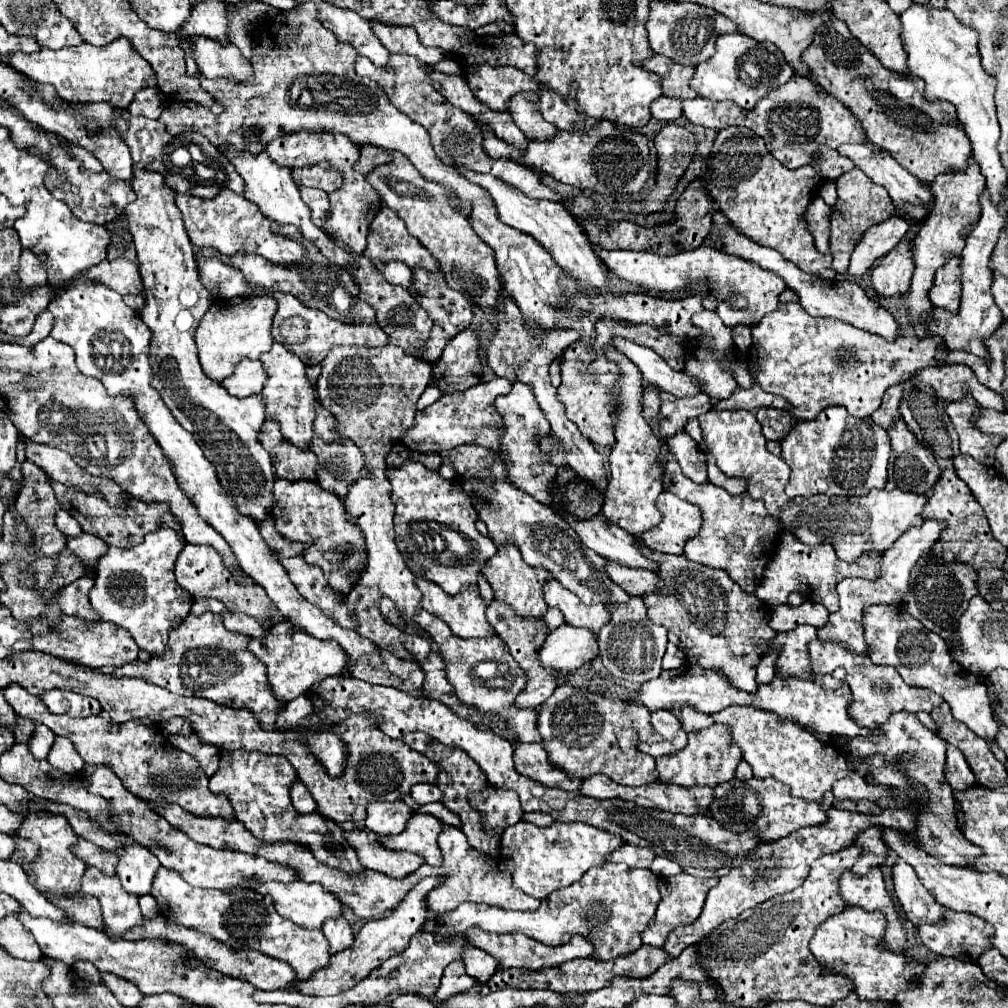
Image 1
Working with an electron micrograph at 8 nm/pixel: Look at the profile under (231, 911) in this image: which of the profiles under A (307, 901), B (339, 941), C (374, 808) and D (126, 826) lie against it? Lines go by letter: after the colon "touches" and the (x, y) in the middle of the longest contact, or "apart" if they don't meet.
A: touches (280, 914)
B: touches (327, 940)
C: apart
D: touches (200, 886)

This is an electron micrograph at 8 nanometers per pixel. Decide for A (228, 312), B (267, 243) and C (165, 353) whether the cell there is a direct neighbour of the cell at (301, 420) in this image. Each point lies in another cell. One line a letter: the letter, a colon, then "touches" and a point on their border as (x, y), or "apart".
A: touches (267, 351)
B: apart
C: touches (264, 405)

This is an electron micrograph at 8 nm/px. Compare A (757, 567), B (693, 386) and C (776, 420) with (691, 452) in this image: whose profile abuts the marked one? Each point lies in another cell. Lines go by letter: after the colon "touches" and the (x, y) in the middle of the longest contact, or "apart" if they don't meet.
A: touches (686, 475)
B: apart
C: apart

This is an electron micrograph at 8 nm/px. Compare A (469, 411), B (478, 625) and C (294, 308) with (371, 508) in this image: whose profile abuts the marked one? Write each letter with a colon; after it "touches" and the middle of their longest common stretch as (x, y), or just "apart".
A: touches (409, 428)
B: touches (419, 590)
C: touches (354, 345)

